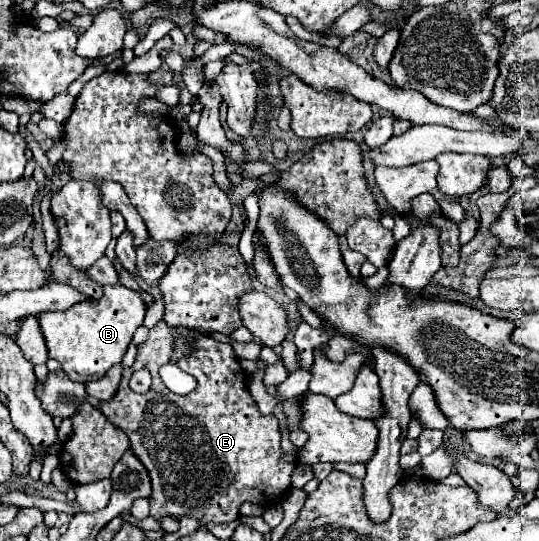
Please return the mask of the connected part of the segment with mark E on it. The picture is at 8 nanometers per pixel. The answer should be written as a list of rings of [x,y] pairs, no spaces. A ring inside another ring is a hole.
[[[161,321],[153,329],[149,329],[149,339],[143,343],[137,351],[137,361],[133,367],[123,369],[123,379],[117,395],[111,401],[101,403],[103,415],[131,441],[131,449],[137,455],[137,459],[145,465],[151,477],[151,517],[197,517],[203,523],[215,521],[215,523],[229,523],[239,517],[239,507],[243,503],[257,503],[257,505],[271,505],[273,499],[283,499],[285,493],[291,487],[291,473],[297,467],[297,457],[283,453],[281,449],[281,433],[277,427],[277,419],[273,415],[261,415],[257,409],[257,403],[253,401],[247,383],[245,373],[239,365],[239,359],[233,353],[233,347],[229,343],[219,343],[213,337],[201,335],[197,339],[197,353],[189,359],[179,359],[179,369],[187,371],[189,375],[197,377],[197,389],[187,395],[175,395],[171,393],[161,377],[159,367],[171,361],[173,355],[173,337],[171,329]],[[137,369],[149,369],[153,375],[153,385],[147,393],[139,395],[131,391],[129,379]]]

